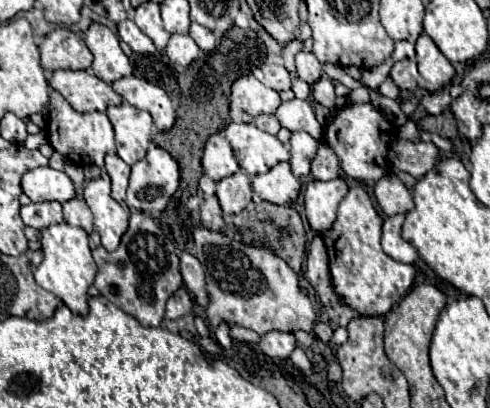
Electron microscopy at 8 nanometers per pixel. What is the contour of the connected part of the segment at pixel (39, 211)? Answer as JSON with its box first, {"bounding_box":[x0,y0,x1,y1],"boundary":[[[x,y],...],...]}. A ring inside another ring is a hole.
{"bounding_box":[20,202,64,230],"boundary":[[[38,202],[38,204],[22,206],[20,216],[26,226],[32,226],[36,230],[44,230],[52,224],[64,222],[62,220],[62,206],[58,202]]]}

